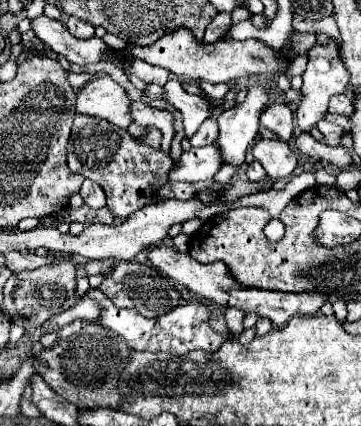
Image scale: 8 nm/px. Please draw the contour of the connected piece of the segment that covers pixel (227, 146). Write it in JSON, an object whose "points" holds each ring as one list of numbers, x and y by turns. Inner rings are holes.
{"points":[[253,85,247,89,247,97,243,103,223,111,223,115,217,119,219,123,219,139,217,145,221,149,223,161,231,163,235,167,241,167,245,163,245,151,253,143,259,125,261,125,261,113,269,105,269,93]]}

